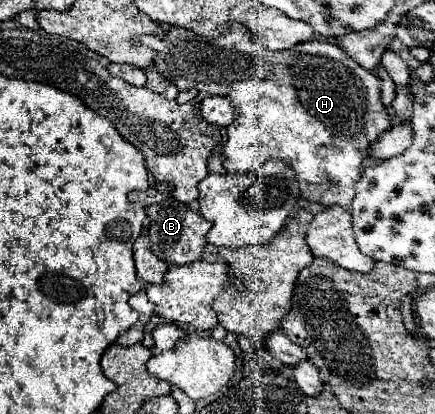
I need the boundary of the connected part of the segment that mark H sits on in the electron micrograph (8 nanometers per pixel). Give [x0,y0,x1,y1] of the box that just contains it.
[138,24,392,212]

